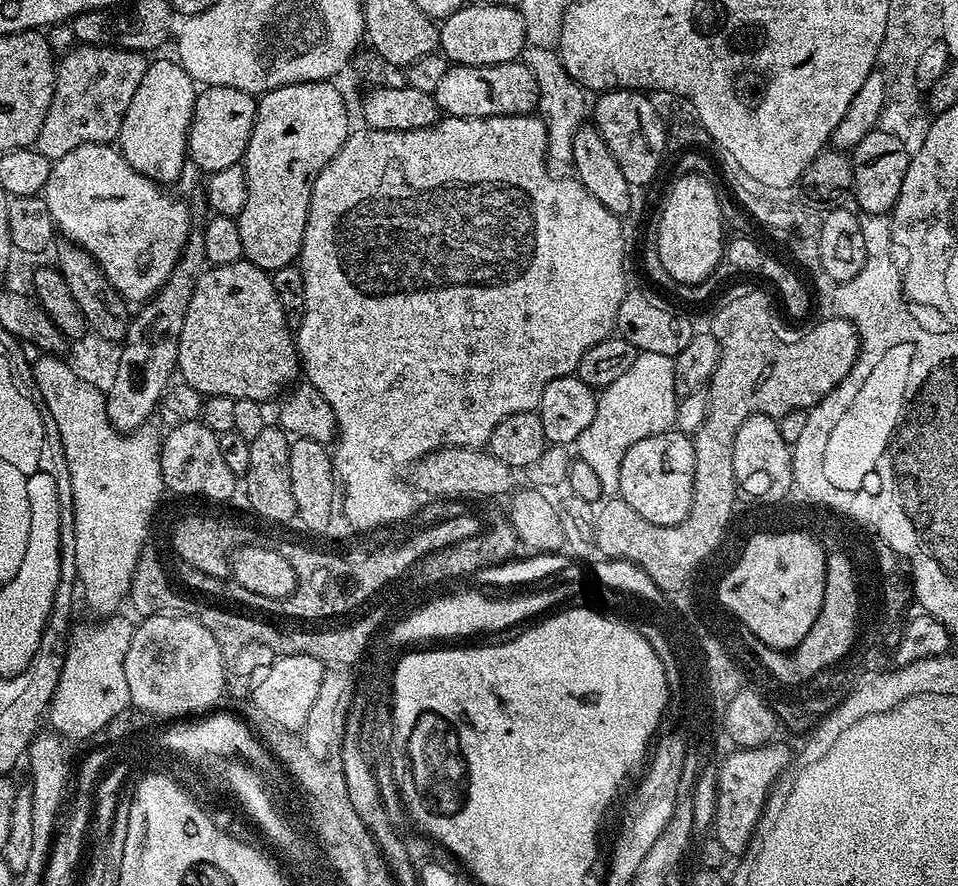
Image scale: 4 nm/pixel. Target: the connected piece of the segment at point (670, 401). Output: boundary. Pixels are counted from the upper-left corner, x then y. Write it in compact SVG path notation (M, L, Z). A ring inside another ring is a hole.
M641 352L634 358L634 366L610 382L596 397L594 422L582 430L575 442L578 458L586 462L602 481L604 496L615 497L620 491L618 474L622 470L622 458L634 442L662 434L673 427L676 420L678 397L674 386L675 359L666 354Z

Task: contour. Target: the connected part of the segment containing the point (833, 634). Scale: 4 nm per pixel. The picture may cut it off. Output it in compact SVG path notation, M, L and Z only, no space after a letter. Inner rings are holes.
M829 551L826 556L826 590L822 594L822 610L818 610L818 618L814 618L810 634L802 638L804 648L800 648L800 660L784 660L784 650L771 648L768 644L757 644L757 655L760 656L762 666L784 686L803 684L827 668L837 667L840 660L848 656L845 649L852 641L853 621L861 605L853 557L847 552Z

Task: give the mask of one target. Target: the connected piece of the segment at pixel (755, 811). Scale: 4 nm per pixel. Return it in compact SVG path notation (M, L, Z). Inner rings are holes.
M784 742L759 744L756 748L736 748L716 768L717 806L714 839L722 842L729 857L740 858L748 851L754 830L780 775L793 763Z

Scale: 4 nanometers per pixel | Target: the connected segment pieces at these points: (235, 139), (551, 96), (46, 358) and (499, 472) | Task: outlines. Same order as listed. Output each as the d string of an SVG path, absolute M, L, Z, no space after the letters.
M230 86L205 87L197 95L192 111L192 121L188 127L187 159L191 163L193 160L204 174L226 170L226 166L241 163L254 130L257 103L257 97L250 92Z
M527 47L522 54L522 60L534 74L538 84L537 113L547 128L548 172L553 176L565 177L572 172L574 134L587 117L585 89L567 74L555 49Z
M56 354L41 355L40 360L31 365L31 383L40 392L58 426L62 450L68 467L66 488L72 491L72 528L76 533L70 536L74 546L76 579L79 587L84 588L84 600L88 608L100 618L107 618L117 611L121 603L127 601L130 582L138 566L140 553L145 551L148 540L148 527L152 524L152 515L160 504L160 495L165 495L162 466L160 465L160 446L162 432L152 422L141 425L127 434L117 431L107 418L105 393L84 382L68 364L67 359Z
M437 448L416 461L410 475L415 491L425 492L428 498L449 496L452 500L474 498L476 502L481 502L488 497L507 497L517 487L514 469L506 466L506 462L498 462L491 452L479 448Z

